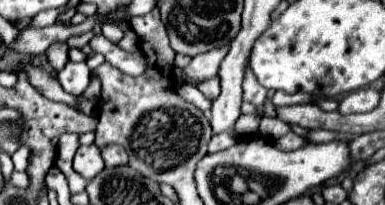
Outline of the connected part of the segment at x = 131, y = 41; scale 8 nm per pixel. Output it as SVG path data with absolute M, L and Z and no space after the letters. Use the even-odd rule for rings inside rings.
M128 29L125 36L118 42L118 46L127 52L136 52L140 48L139 38L133 33L132 29Z

